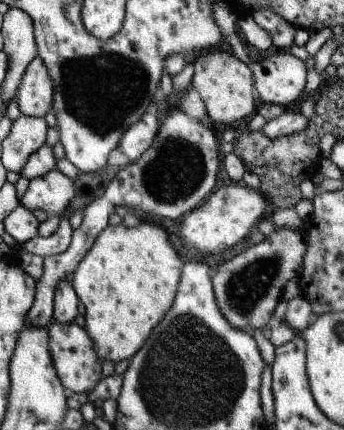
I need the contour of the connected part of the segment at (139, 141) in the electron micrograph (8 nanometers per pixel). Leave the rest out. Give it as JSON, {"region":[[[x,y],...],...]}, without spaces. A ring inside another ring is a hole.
{"region":[[[145,113],[121,135],[117,149],[127,156],[129,162],[137,160],[151,146],[159,128],[159,121],[160,117]]]}

